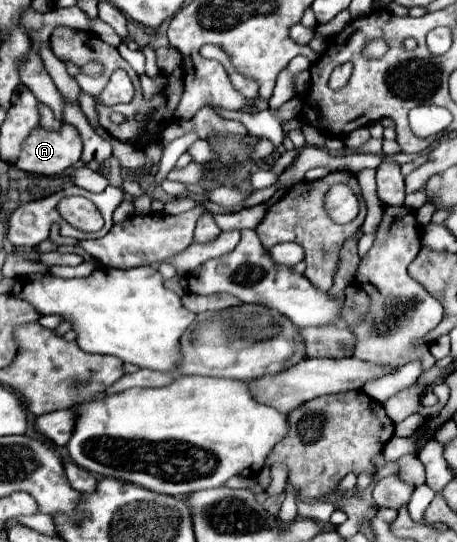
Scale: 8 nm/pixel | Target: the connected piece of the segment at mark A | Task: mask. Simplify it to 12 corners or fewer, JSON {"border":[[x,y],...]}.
{"border":[[35,127],[17,169],[61,175],[81,159],[77,127]]}

